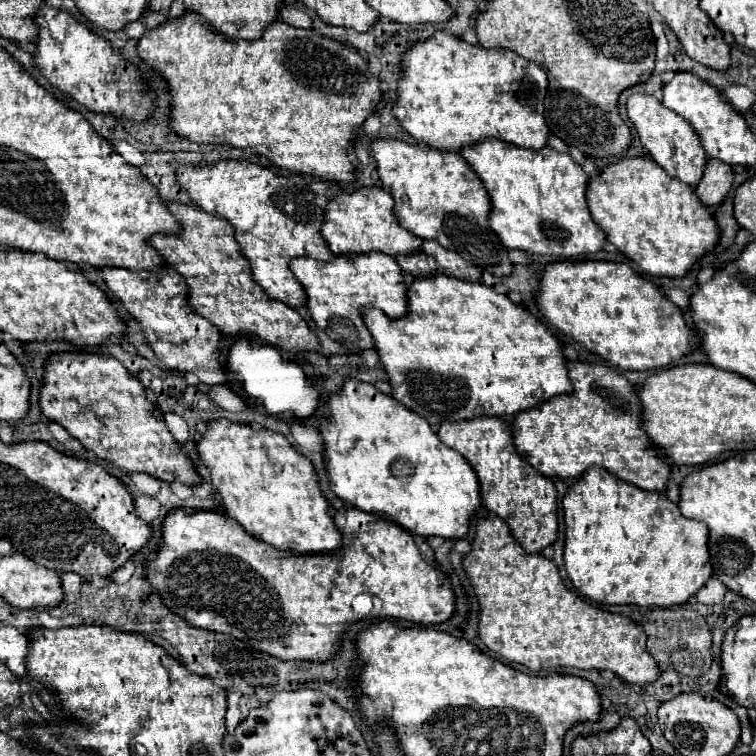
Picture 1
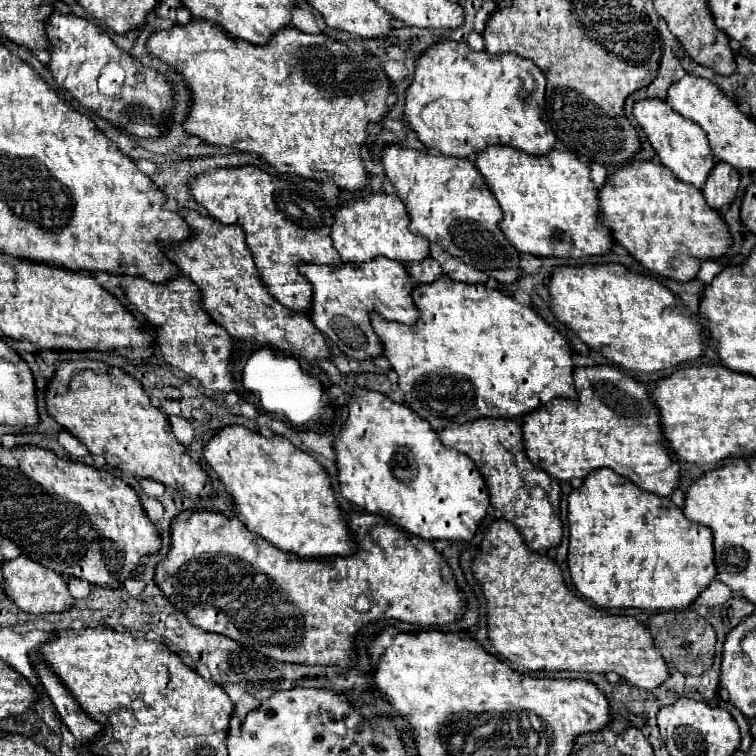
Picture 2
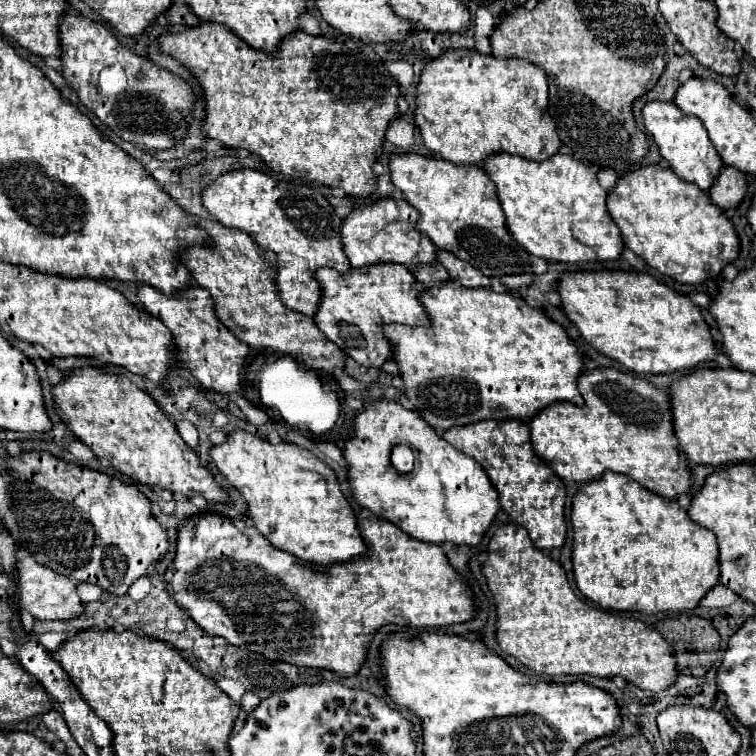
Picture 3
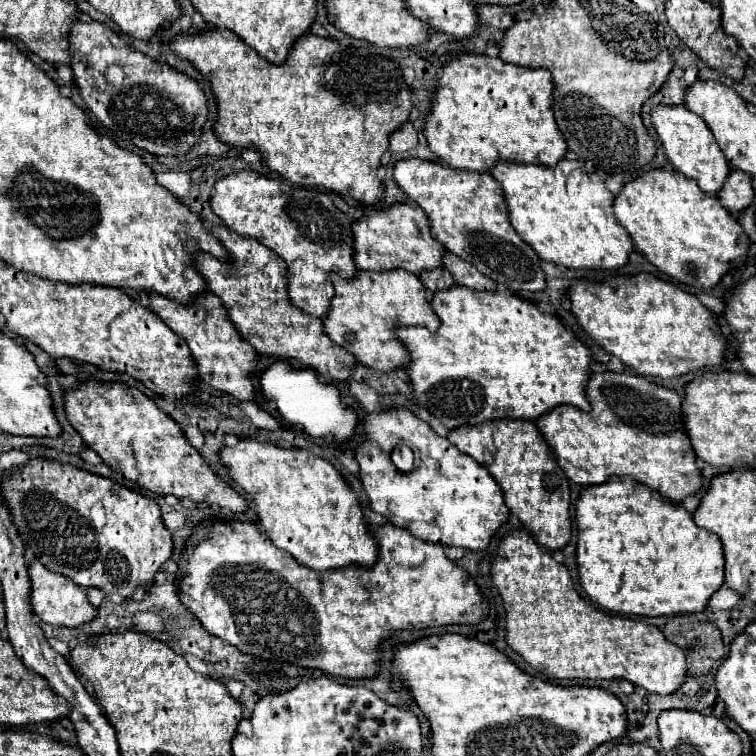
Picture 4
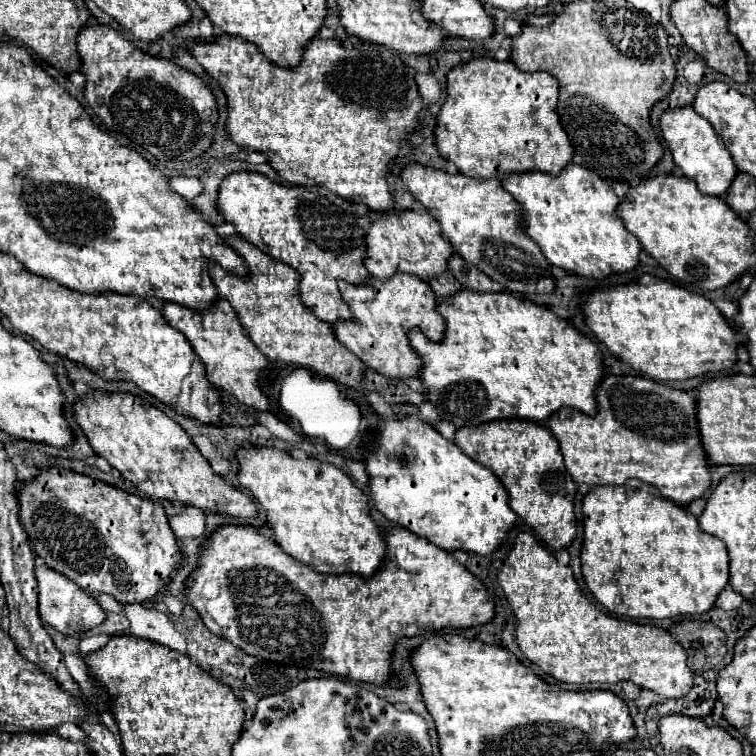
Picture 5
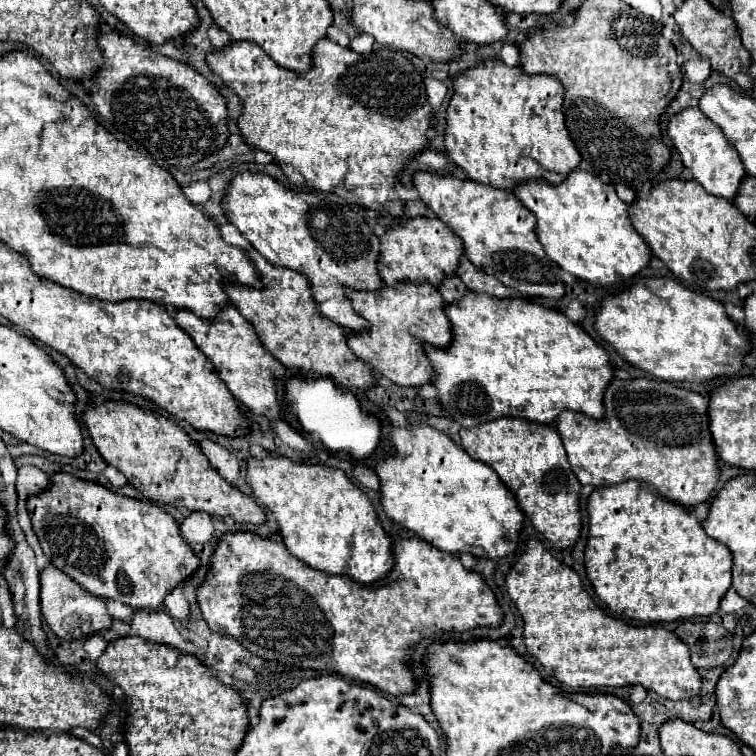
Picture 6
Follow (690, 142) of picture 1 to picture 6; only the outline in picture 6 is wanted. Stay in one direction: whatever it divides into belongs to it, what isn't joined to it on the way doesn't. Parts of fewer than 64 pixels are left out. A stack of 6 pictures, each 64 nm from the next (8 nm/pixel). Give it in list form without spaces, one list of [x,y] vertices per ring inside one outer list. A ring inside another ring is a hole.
[[[684,108],[668,120],[666,134],[674,144],[676,152],[680,154],[684,168],[708,194],[726,200],[734,198],[740,180],[746,176],[746,170],[738,158],[738,152],[732,148],[732,144],[724,138],[722,130],[718,130],[718,126],[708,116],[704,116],[698,108]]]

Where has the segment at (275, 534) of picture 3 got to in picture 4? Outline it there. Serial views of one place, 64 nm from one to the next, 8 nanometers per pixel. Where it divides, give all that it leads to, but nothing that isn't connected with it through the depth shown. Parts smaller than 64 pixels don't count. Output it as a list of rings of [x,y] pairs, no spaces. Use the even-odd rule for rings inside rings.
[[[240,438],[236,448],[222,448],[218,454],[230,478],[254,500],[258,522],[264,528],[266,536],[274,546],[290,552],[300,564],[314,570],[330,570],[348,564],[372,566],[376,562],[378,544],[366,530],[368,524],[362,516],[358,498],[330,462],[304,448],[282,448],[252,438]]]

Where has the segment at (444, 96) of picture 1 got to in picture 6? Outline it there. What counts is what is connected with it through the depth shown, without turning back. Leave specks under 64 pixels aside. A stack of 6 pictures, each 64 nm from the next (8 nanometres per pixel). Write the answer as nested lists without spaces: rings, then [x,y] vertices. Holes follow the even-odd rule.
[[[484,60],[484,62],[478,62],[474,68],[468,68],[460,74],[454,76],[452,80],[454,84],[454,94],[450,98],[450,104],[448,104],[448,110],[446,110],[446,128],[444,128],[444,148],[446,148],[446,156],[448,160],[452,160],[458,168],[464,170],[464,174],[470,178],[470,180],[476,180],[476,182],[486,182],[490,186],[498,186],[502,190],[510,190],[516,186],[516,182],[526,182],[526,180],[540,180],[540,178],[546,178],[548,182],[562,182],[570,170],[574,170],[580,162],[580,154],[566,130],[566,124],[564,124],[564,114],[562,114],[562,98],[564,98],[564,88],[562,84],[558,82],[558,78],[554,76],[544,76],[544,74],[526,74],[522,68],[518,66],[506,66],[504,62],[500,60]]]

